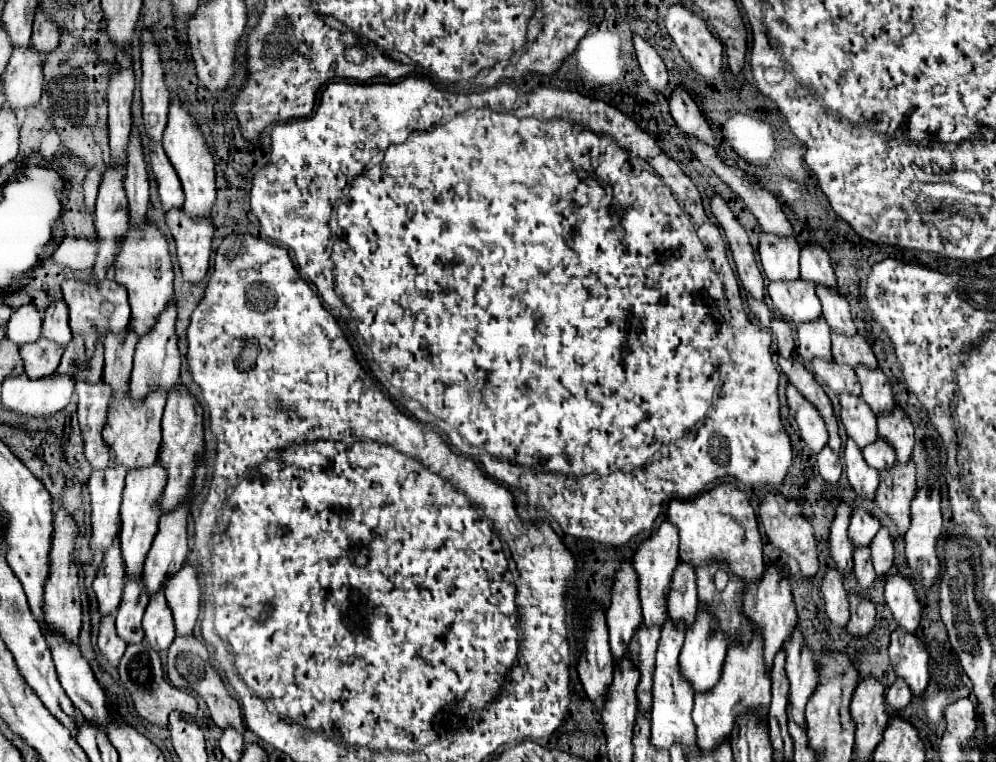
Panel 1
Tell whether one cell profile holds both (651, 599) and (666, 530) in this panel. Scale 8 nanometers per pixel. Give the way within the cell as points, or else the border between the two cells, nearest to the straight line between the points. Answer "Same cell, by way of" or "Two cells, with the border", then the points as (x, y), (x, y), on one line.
Same cell, by way of (657, 589)

